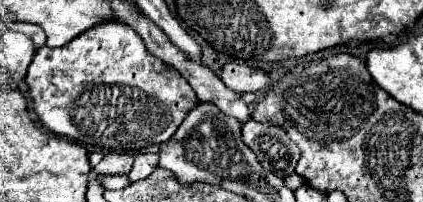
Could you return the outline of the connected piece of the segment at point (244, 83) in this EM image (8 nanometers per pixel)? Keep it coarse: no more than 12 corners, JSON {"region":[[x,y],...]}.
{"region":[[234,62],[222,66],[220,80],[234,92],[268,86],[266,72]]}

